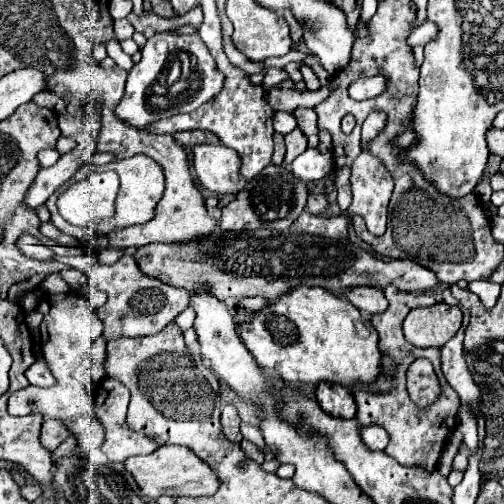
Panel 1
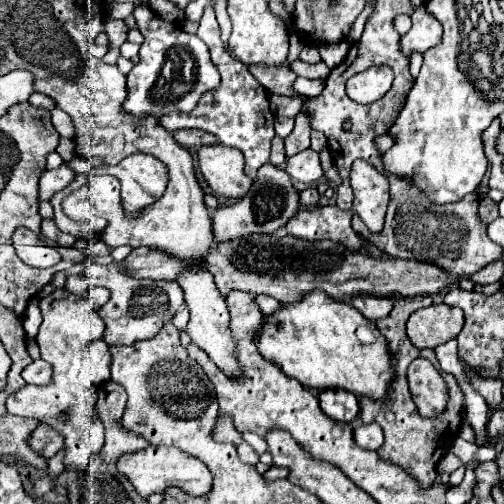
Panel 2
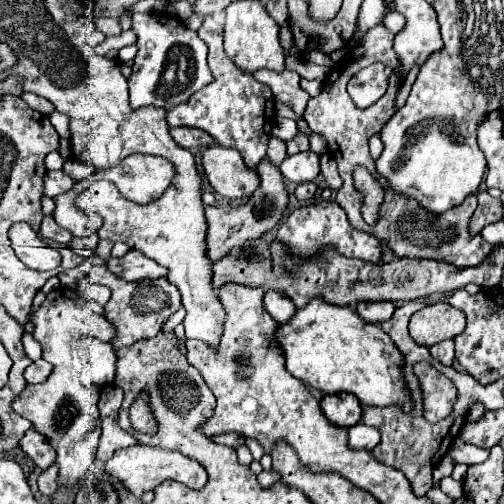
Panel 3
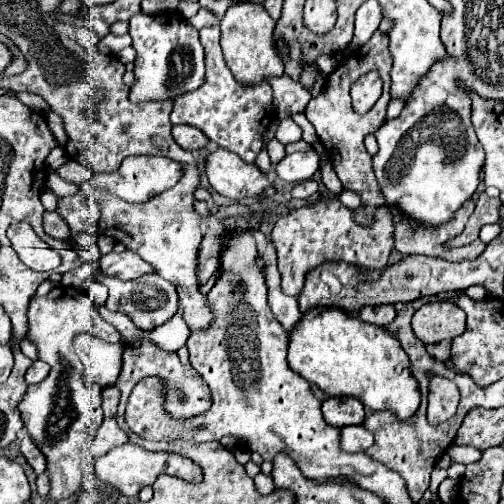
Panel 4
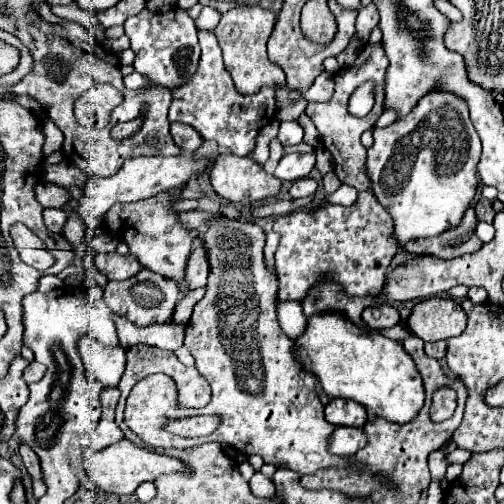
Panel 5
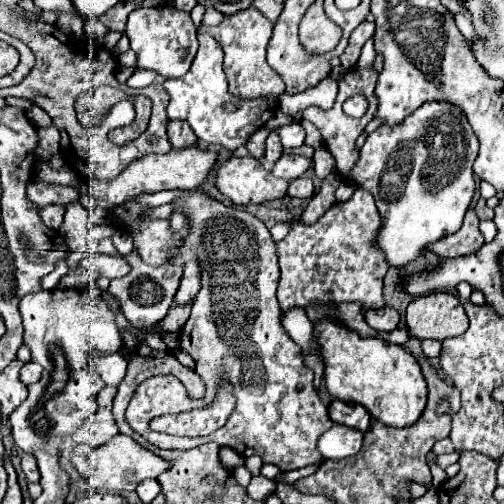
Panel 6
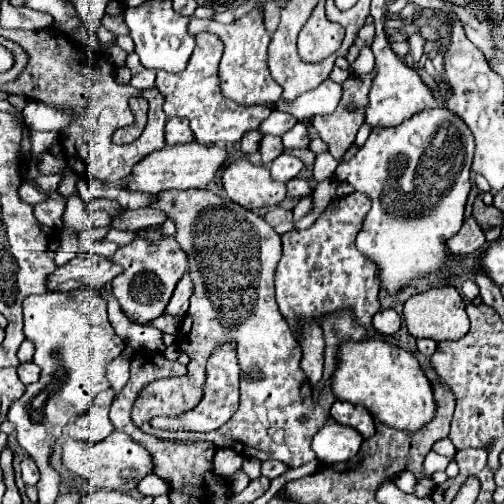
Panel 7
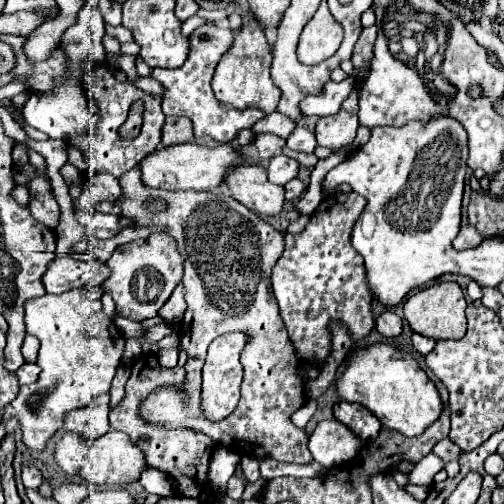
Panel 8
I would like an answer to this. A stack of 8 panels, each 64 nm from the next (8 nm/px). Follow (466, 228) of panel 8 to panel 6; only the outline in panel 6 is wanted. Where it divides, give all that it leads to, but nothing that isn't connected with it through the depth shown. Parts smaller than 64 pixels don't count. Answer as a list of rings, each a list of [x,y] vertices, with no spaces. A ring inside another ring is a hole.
[[[468,210],[462,228],[454,234],[442,236],[438,242],[428,244],[428,250],[440,258],[456,258],[456,256],[476,252],[482,244],[484,244],[484,238],[478,230],[478,216],[474,214],[474,210]]]

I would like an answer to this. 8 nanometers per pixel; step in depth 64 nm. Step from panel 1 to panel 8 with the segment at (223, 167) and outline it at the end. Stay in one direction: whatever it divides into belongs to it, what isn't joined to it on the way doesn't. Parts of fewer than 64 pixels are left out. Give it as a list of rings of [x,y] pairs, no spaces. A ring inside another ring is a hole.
[[[238,164],[226,174],[224,182],[234,200],[260,216],[278,214],[282,210],[284,186],[272,184],[266,168],[256,164]]]

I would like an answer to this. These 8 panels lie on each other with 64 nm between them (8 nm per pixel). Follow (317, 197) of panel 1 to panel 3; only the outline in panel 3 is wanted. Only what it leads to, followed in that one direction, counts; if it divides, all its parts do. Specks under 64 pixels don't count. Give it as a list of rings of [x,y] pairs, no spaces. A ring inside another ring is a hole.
[[[304,182],[304,184],[300,184],[300,186],[296,188],[296,192],[294,192],[294,196],[296,196],[298,200],[302,200],[302,202],[312,200],[314,194],[316,194],[316,184],[314,184],[314,182]]]

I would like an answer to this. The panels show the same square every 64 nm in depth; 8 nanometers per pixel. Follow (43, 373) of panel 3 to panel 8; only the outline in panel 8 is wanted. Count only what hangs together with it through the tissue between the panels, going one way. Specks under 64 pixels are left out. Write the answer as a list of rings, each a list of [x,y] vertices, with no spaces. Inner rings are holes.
[[[22,364],[16,370],[16,376],[18,376],[20,384],[32,384],[32,382],[36,382],[38,374],[40,374],[40,368],[36,364]]]

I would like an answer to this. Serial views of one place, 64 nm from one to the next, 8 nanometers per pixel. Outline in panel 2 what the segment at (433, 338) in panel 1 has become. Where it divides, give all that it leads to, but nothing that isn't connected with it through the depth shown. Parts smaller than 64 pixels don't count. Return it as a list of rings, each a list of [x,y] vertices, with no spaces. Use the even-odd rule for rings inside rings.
[[[432,304],[416,310],[406,322],[406,334],[416,348],[436,348],[456,338],[464,326],[460,308],[448,304]]]

